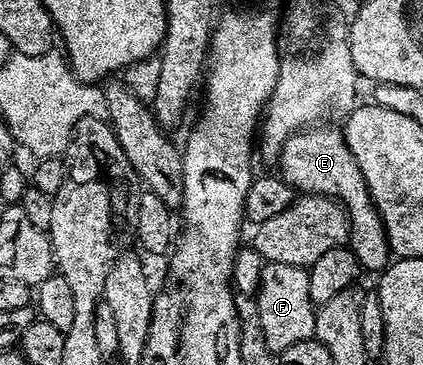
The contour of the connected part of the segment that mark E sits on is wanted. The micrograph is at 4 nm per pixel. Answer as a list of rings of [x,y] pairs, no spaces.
[[[310,126],[297,135],[287,138],[287,142],[281,147],[279,175],[298,193],[328,196],[345,209],[345,215],[349,217],[347,244],[353,249],[362,269],[369,271],[370,268],[374,274],[377,274],[389,267],[391,263],[389,239],[381,215],[367,190],[363,170],[359,168],[359,162],[355,162],[345,141],[344,131],[340,127]]]

